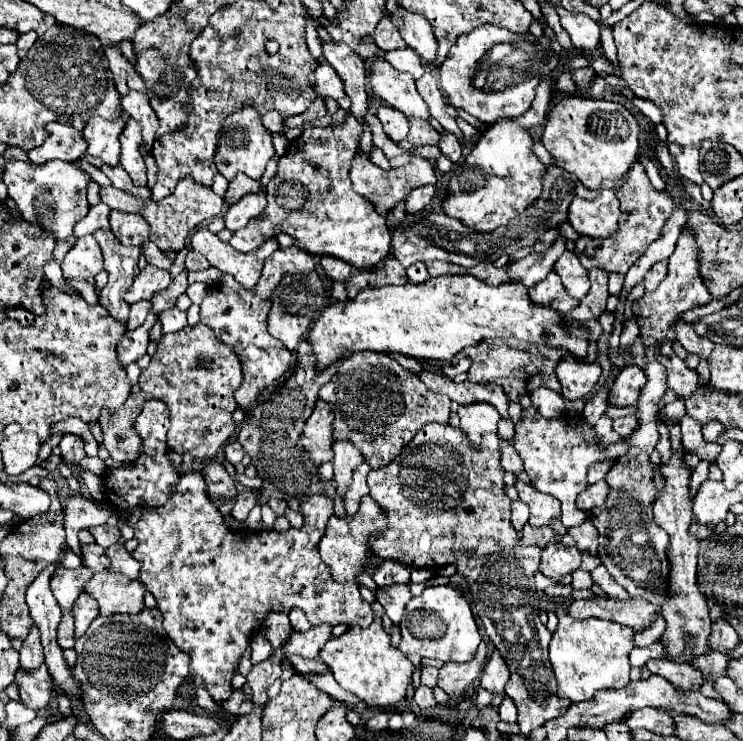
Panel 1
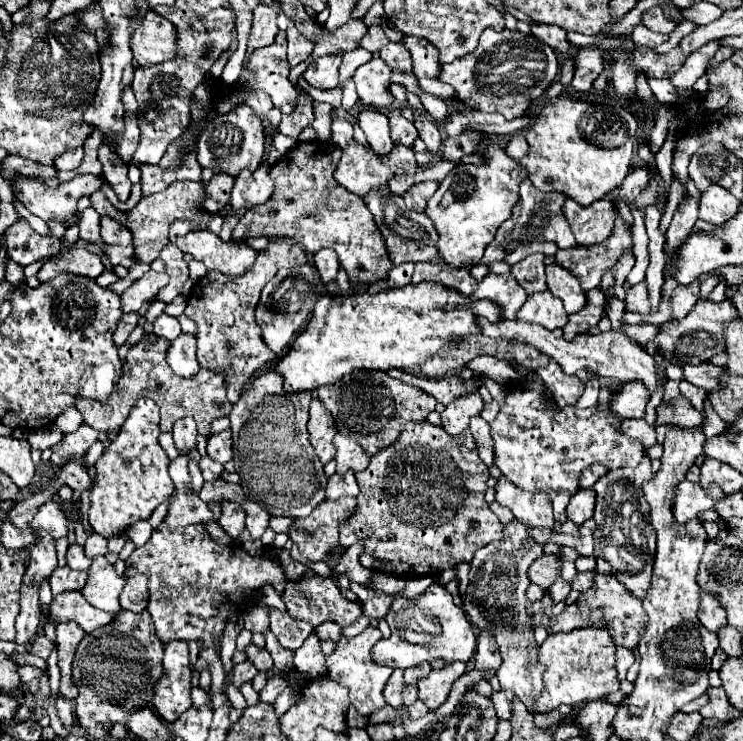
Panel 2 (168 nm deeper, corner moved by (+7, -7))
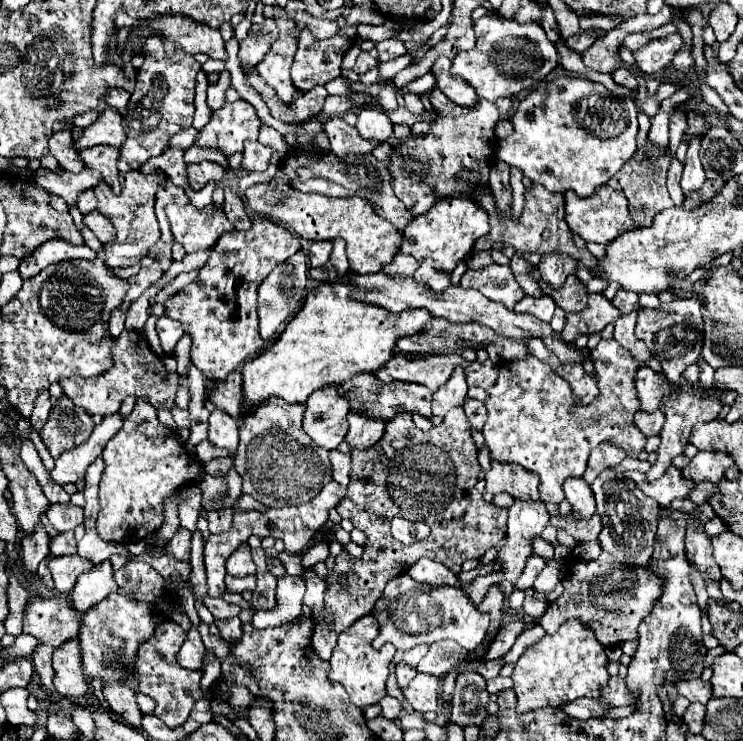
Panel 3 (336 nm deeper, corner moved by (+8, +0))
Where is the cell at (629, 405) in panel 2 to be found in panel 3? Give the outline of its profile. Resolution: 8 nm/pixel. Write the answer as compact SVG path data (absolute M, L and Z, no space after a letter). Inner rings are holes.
M641 366L637 372L637 394L641 400L641 410L655 412L659 410L659 402L663 396L671 392L669 382L649 366Z

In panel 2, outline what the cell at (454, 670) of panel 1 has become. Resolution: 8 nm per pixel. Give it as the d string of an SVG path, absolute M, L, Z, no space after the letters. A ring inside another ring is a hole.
M464 661L450 663L444 669L432 669L432 673L428 677L418 681L420 699L428 705L428 709L440 707L446 701L452 683L458 677L462 677L464 673L466 673L466 663Z

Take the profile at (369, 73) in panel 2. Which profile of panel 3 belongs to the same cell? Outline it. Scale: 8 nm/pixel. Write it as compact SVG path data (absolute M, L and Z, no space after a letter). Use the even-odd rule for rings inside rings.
M361 52L359 58L357 58L357 62L355 62L355 66L353 66L353 70L355 70L357 74L365 74L369 68L373 68L373 66L377 66L377 64L379 64L379 60L377 60L375 56L371 56L369 52Z

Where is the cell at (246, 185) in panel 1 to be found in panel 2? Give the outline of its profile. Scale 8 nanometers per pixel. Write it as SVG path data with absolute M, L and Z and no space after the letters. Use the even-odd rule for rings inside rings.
M216 173L210 183L206 185L206 211L210 213L220 213L228 203L230 203L230 191L234 185L234 177L226 173Z

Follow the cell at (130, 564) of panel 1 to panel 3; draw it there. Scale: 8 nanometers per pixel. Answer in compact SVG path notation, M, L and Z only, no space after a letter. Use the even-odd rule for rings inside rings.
M105 560L105 562L97 564L97 566L93 566L89 572L83 572L77 578L77 584L69 594L69 600L71 600L73 608L79 614L83 614L93 604L101 602L103 598L107 598L113 592L117 592L117 582L113 580L111 562Z

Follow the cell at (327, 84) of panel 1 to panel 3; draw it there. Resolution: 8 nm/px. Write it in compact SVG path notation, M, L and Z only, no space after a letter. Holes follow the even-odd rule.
M355 26L339 28L339 32L327 40L317 40L307 28L303 28L299 34L299 50L295 54L295 62L291 68L291 78L293 78L295 88L307 92L315 86L325 86L327 82L335 80L341 74L341 60L343 60L345 52L355 44L355 40L357 40Z

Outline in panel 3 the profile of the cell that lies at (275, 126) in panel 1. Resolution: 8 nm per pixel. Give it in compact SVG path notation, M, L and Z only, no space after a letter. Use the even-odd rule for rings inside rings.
M273 18L263 24L253 24L247 38L239 42L239 60L243 68L255 68L259 60L269 52L273 42L277 40L277 24Z

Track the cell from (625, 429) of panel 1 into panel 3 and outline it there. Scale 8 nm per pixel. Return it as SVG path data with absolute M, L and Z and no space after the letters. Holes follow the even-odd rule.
M657 410L657 412L637 412L635 414L635 424L637 424L637 428L645 434L645 436L657 436L659 432L661 432L661 428L663 428L663 422L665 422L665 416L663 416L663 412L661 410Z

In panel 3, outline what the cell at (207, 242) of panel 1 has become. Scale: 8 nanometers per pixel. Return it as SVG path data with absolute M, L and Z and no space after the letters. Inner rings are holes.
M167 204L165 212L171 224L171 232L175 240L183 244L185 252L211 248L223 232L233 228L223 210L217 208L215 204L209 204L203 210L197 210L191 204L187 206Z

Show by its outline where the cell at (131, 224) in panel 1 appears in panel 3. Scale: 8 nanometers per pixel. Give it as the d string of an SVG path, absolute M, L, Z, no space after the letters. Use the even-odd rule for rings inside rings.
M93 210L93 212L83 216L83 226L87 226L97 236L97 240L103 242L103 244L111 242L115 238L113 224L101 212L97 212L97 210Z

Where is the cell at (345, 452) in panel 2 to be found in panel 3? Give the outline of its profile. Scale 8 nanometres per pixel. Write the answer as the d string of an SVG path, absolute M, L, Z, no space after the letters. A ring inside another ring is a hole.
M357 412L347 414L349 420L349 432L345 442L351 444L351 448L371 448L385 430L385 420L369 420L369 416L357 416Z

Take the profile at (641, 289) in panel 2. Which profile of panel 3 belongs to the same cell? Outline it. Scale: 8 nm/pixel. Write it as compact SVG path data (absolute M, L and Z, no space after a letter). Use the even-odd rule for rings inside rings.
M619 290L611 302L613 302L613 306L617 306L623 314L629 314L629 312L633 312L633 310L637 308L639 296L637 296L635 292L625 292L625 290Z

